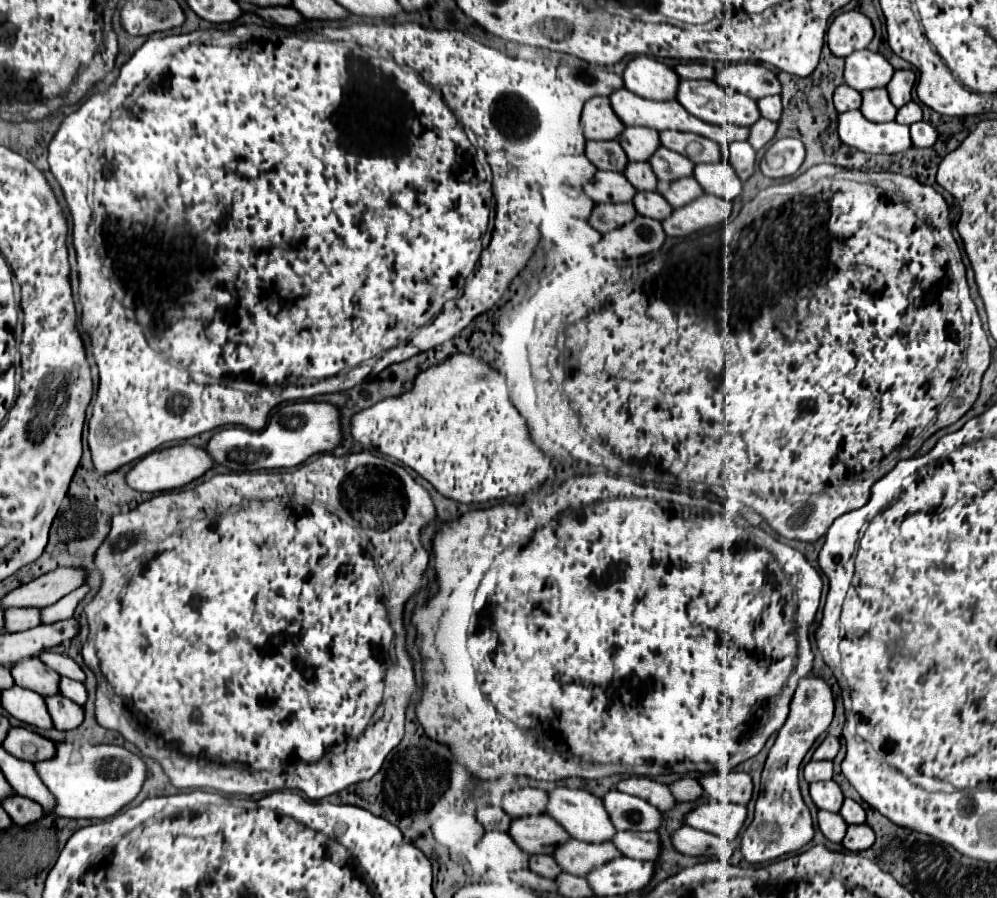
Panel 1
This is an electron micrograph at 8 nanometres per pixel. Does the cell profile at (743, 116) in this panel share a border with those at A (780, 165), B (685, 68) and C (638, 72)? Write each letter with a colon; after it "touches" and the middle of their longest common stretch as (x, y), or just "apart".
A: apart
B: touches (697, 79)
C: touches (676, 88)

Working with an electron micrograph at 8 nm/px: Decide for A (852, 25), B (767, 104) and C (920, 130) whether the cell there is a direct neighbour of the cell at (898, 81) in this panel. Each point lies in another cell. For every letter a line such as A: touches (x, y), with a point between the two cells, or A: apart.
A: apart
B: apart
C: apart

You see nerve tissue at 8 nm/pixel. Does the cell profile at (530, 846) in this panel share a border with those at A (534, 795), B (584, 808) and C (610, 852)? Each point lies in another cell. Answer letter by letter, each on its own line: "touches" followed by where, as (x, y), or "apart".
A: touches (529, 815)
B: touches (558, 823)
C: touches (560, 845)

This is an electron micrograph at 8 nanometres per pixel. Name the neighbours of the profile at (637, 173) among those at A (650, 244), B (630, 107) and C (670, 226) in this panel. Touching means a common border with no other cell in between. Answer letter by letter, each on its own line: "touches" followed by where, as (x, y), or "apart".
A: apart
B: apart
C: apart

